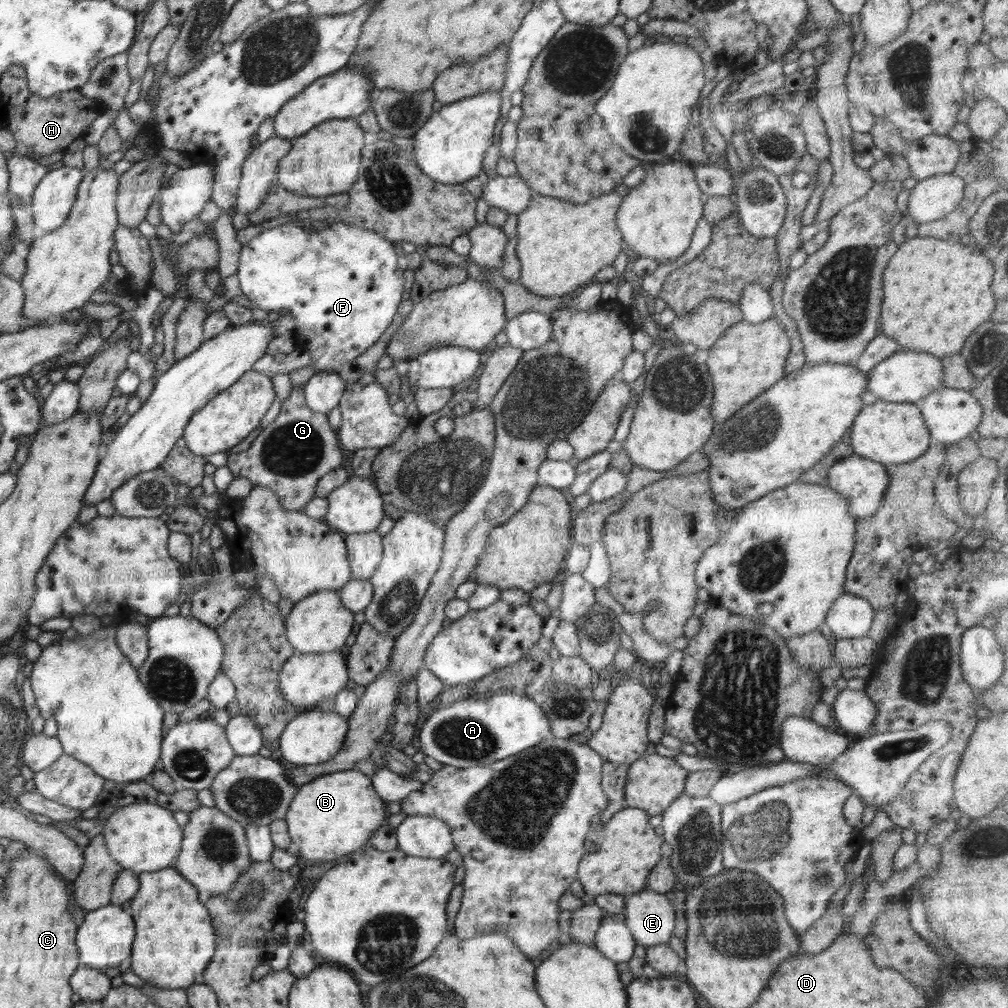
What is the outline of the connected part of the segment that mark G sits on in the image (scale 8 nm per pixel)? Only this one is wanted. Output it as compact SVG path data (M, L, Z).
M295 386L290 396L282 403L282 409L275 420L263 428L247 451L227 455L226 466L233 478L248 478L252 486L265 486L278 497L278 502L286 510L301 510L301 508L315 497L318 480L337 470L342 465L342 452L337 433L329 425L327 414L314 412L306 406L304 390Z

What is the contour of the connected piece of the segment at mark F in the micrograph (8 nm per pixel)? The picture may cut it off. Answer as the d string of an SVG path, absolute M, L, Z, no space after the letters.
M334 220L329 227L308 233L287 222L258 233L241 247L237 275L243 295L254 307L292 314L296 320L297 350L308 352L308 366L314 368L315 374L338 374L342 364L362 356L392 324L405 290L404 270L398 268L397 257L393 242L374 230Z

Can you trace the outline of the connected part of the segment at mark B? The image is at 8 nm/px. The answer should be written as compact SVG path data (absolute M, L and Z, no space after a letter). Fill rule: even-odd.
M354 768L322 775L303 784L295 792L284 820L293 850L299 852L302 859L310 862L338 862L346 859L348 853L355 853L367 846L367 841L382 824L386 824L387 818L387 804L376 794L371 777Z

